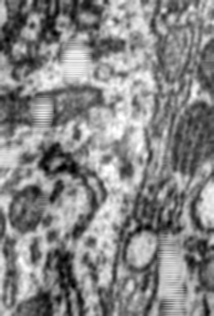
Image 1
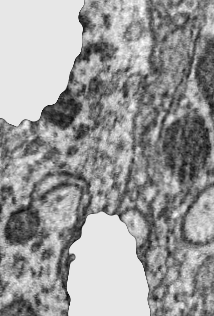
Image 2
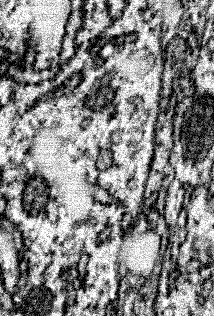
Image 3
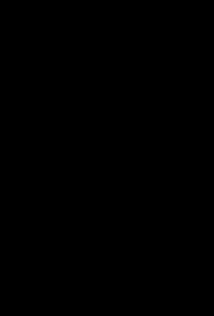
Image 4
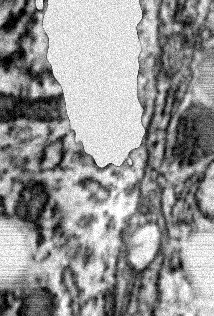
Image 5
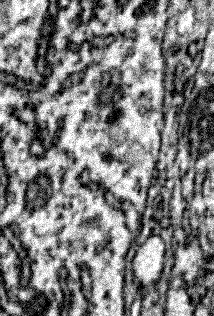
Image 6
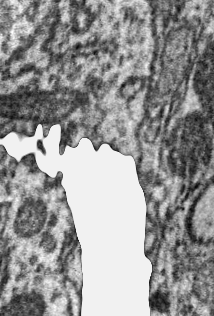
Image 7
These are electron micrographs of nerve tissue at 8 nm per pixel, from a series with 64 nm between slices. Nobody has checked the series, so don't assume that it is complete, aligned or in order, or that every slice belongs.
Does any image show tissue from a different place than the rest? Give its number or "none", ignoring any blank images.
none

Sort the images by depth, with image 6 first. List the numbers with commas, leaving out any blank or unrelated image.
6, 3, 5, 1, 7, 2

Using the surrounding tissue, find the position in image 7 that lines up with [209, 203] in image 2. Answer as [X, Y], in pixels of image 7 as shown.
[208, 203]

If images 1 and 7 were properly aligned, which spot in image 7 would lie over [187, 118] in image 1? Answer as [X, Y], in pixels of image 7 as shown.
[183, 124]

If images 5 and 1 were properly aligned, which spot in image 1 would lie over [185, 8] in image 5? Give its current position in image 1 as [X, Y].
[192, 2]

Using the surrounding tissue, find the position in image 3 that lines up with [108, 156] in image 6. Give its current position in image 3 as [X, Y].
[107, 157]

